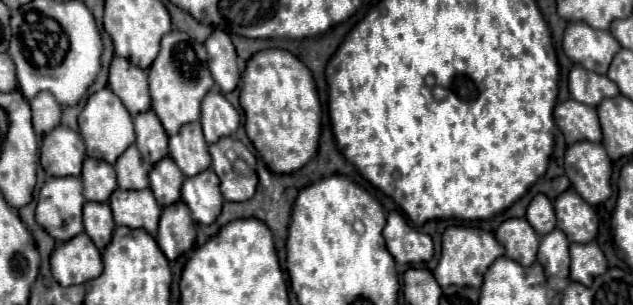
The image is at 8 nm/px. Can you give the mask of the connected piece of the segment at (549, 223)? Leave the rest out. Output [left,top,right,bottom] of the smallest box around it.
[526,193,556,235]

